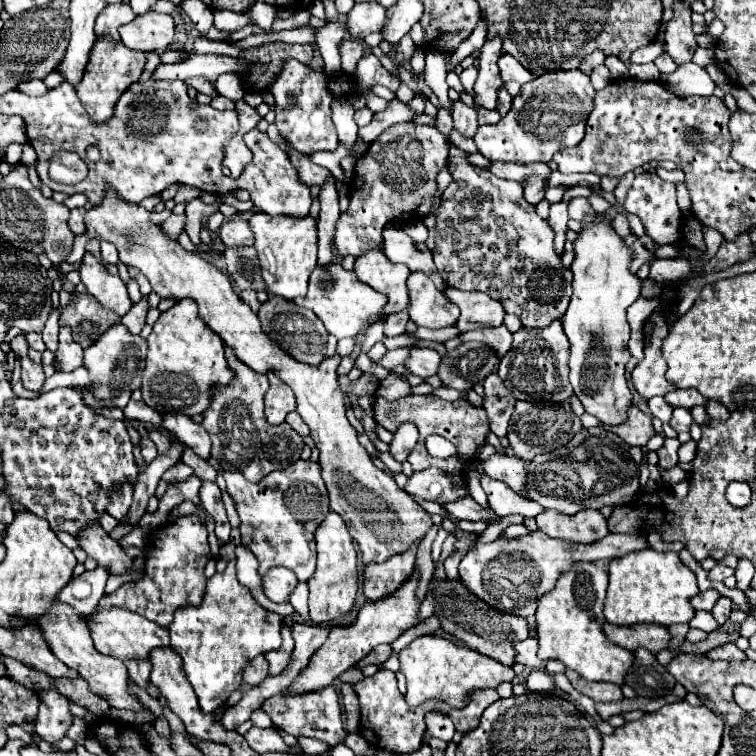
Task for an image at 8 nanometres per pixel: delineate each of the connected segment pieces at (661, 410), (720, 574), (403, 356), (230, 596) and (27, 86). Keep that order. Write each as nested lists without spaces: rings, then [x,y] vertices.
[[[652,397],[652,399],[648,399],[648,407],[650,407],[652,415],[658,417],[662,423],[668,423],[670,421],[672,407],[664,401],[664,397]]]
[[[718,563],[714,569],[710,569],[708,579],[710,579],[710,581],[724,581],[724,579],[730,577],[730,575],[734,575],[734,569],[730,569],[730,567]]]
[[[403,348],[388,350],[384,357],[382,357],[380,361],[376,362],[376,364],[379,364],[391,371],[398,365],[404,365],[409,353],[410,351],[403,351]]]
[[[236,561],[224,573],[208,579],[204,599],[198,607],[180,607],[170,623],[170,645],[182,655],[182,669],[190,681],[202,713],[214,713],[242,681],[244,667],[260,653],[278,649],[282,617],[270,613],[252,597],[250,589],[236,579]]]
[[[24,81],[18,85],[18,91],[26,93],[26,95],[34,95],[34,97],[40,97],[40,95],[46,95],[48,93],[48,87],[44,81]]]

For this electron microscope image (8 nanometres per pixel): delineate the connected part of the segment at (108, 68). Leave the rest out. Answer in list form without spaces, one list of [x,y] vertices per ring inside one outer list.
[[[98,37],[88,63],[84,67],[84,75],[80,79],[80,83],[76,85],[78,97],[84,103],[84,107],[88,109],[88,115],[92,117],[92,121],[106,121],[112,111],[116,101],[120,99],[120,93],[124,93],[124,89],[128,89],[128,85],[132,85],[134,81],[140,79],[142,71],[144,71],[144,63],[146,57],[144,53],[136,53],[128,47],[124,47],[120,41],[114,41],[112,37]]]

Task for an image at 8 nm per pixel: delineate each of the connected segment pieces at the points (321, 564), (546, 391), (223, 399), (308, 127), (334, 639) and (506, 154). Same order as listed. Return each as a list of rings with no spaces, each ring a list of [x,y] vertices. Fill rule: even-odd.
[[[328,513],[326,519],[316,529],[316,543],[318,543],[318,567],[314,575],[308,579],[310,589],[310,621],[316,625],[320,623],[334,623],[342,615],[346,615],[358,591],[358,549],[354,539],[348,533],[346,523],[338,517],[338,513]]]
[[[554,319],[554,323],[542,329],[527,330],[522,327],[512,335],[512,339],[510,351],[498,365],[498,375],[508,385],[508,391],[520,401],[566,401],[572,395],[572,387],[568,383],[570,345],[560,319]],[[536,353],[542,355],[536,359]]]
[[[224,345],[224,351],[234,377],[228,385],[222,387],[222,391],[216,391],[212,395],[210,407],[204,411],[202,427],[212,439],[212,457],[218,459],[226,471],[238,469],[248,481],[256,483],[270,471],[288,467],[290,463],[298,461],[304,443],[288,423],[276,425],[274,429],[266,423],[262,399],[268,391],[268,377],[256,373],[254,369],[248,369],[248,365],[242,363],[228,345]],[[270,431],[274,433],[272,437],[268,437]]]
[[[286,59],[278,77],[270,85],[270,93],[276,99],[276,127],[290,145],[302,153],[316,151],[336,151],[338,137],[334,123],[330,119],[332,93],[328,91],[328,75],[314,71],[310,65],[300,63],[298,59]]]
[[[414,569],[414,573],[408,577],[408,581],[404,581],[404,585],[400,585],[400,589],[396,589],[394,593],[390,593],[388,597],[378,599],[378,601],[366,601],[366,605],[358,611],[358,617],[352,625],[332,627],[328,641],[312,655],[308,667],[300,673],[300,677],[296,677],[296,681],[290,685],[288,691],[306,693],[306,691],[316,691],[324,685],[334,683],[334,679],[338,675],[342,675],[348,667],[358,663],[376,645],[392,643],[406,629],[414,627],[416,619],[420,615],[420,603],[418,603],[418,597],[416,597],[418,579],[420,579],[420,573],[418,573],[418,569]]]
[[[578,69],[544,73],[522,85],[520,95],[516,95],[512,101],[512,109],[498,125],[478,127],[474,143],[478,151],[490,161],[550,161],[556,151],[564,147],[576,147],[584,139],[586,119],[594,105],[594,93],[596,91],[590,83],[590,77]]]

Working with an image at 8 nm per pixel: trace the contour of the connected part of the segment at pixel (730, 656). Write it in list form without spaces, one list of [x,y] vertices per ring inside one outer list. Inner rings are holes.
[[[726,643],[726,645],[720,645],[712,651],[706,653],[710,659],[722,659],[722,661],[740,661],[740,659],[746,659],[744,651],[740,651],[734,643]]]

